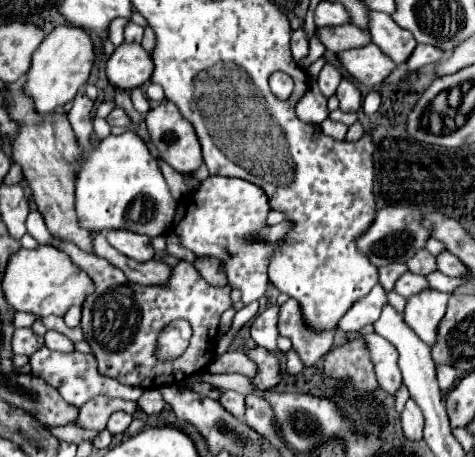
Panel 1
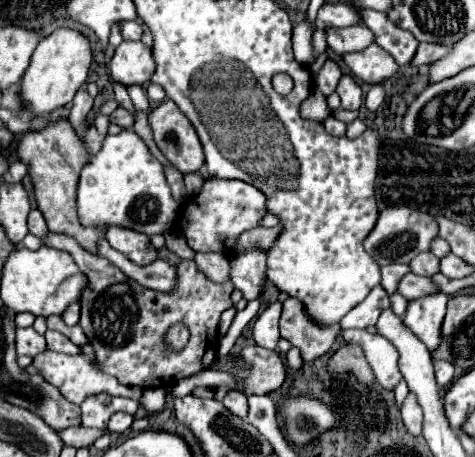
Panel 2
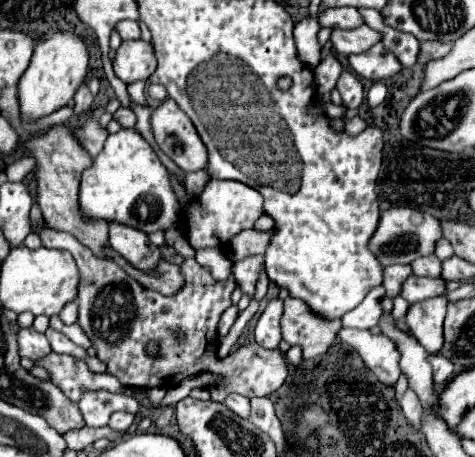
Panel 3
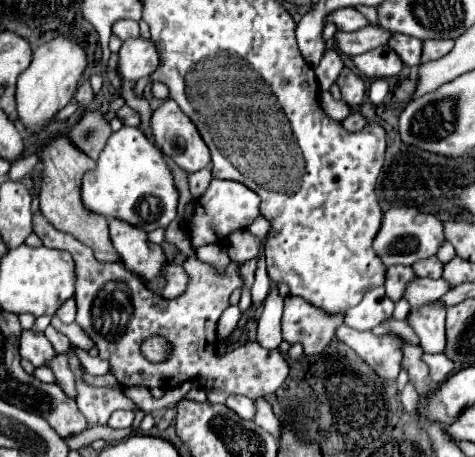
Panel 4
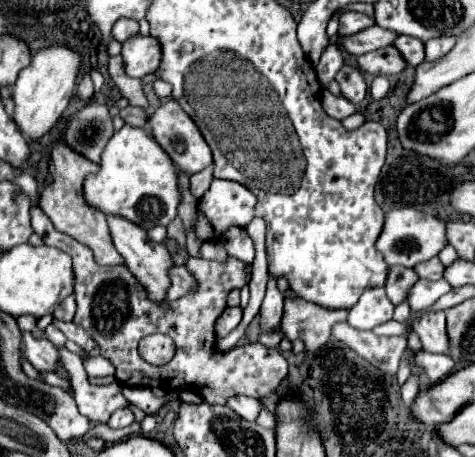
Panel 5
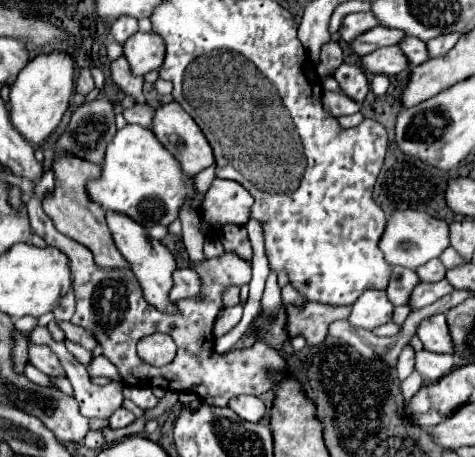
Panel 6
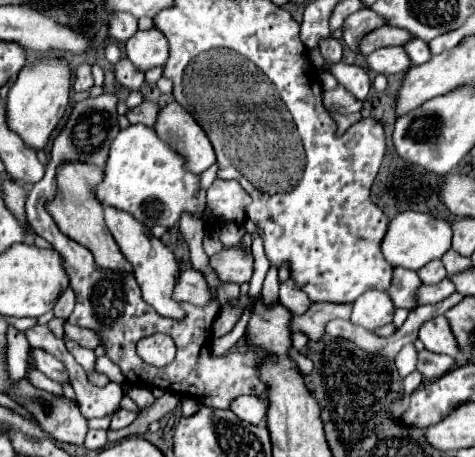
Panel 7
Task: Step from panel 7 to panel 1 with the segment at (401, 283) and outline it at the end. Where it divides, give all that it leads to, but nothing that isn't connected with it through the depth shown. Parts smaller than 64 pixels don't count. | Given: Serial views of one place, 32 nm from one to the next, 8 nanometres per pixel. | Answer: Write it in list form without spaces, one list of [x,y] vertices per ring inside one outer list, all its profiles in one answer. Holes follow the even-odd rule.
[[[396,262],[396,264],[382,266],[382,268],[380,268],[380,284],[382,284],[382,288],[384,288],[386,292],[392,292],[396,280],[398,280],[404,272],[408,272],[408,266],[406,266],[406,264],[398,264],[398,262]]]

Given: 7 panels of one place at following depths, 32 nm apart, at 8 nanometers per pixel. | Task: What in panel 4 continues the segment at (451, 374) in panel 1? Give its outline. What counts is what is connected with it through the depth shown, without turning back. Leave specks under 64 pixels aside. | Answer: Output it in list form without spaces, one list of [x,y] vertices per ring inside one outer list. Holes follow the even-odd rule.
[[[422,354],[422,362],[430,368],[432,386],[440,386],[454,372],[454,362],[446,354]]]

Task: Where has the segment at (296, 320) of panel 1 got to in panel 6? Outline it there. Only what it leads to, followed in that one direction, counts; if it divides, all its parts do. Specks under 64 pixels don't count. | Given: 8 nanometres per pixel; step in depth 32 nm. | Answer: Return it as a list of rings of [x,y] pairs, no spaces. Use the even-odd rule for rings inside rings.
[[[308,302],[300,312],[286,308],[288,312],[286,330],[292,338],[300,334],[308,340],[308,344],[320,344],[328,334],[328,324],[332,320],[348,318],[350,310],[352,310],[350,306],[330,306],[316,302]]]

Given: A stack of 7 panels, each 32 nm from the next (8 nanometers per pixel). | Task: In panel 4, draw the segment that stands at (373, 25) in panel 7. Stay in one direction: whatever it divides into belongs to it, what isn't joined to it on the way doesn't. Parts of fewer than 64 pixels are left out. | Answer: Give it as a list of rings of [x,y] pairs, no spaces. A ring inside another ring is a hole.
[[[354,8],[336,10],[336,12],[332,12],[332,14],[328,16],[328,20],[336,22],[336,24],[338,24],[338,30],[342,30],[342,32],[354,32],[354,30],[358,30],[358,28],[370,24],[370,22],[368,22],[358,10],[354,10]]]

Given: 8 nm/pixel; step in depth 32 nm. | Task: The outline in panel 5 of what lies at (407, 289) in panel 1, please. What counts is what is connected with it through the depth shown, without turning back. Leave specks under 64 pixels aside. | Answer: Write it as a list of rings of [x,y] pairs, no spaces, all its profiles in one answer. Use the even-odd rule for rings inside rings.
[[[444,278],[438,282],[418,280],[412,286],[412,292],[408,294],[408,304],[412,310],[424,310],[424,308],[432,306],[440,296],[444,296],[450,290],[452,290],[452,286]]]

